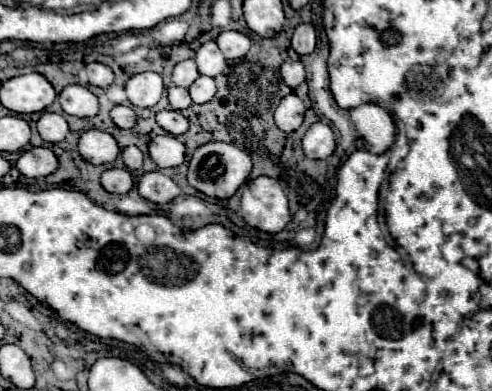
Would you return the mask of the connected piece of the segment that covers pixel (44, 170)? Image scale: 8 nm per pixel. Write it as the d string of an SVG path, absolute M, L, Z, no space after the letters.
M32 147L20 155L16 161L18 171L24 177L46 177L58 169L58 157L52 149L46 147Z

